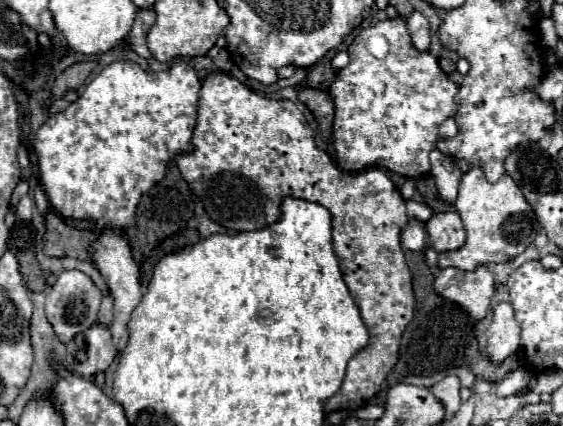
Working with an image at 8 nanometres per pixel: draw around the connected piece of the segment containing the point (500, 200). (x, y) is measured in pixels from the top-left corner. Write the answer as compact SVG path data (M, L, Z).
M472 167L468 173L462 175L454 207L464 223L466 241L456 251L440 253L440 269L458 267L464 271L474 271L480 265L506 263L518 257L540 231L532 207L526 203L520 187L510 179L510 175L502 175L502 179L498 179L496 183L490 183L482 175L482 169Z

